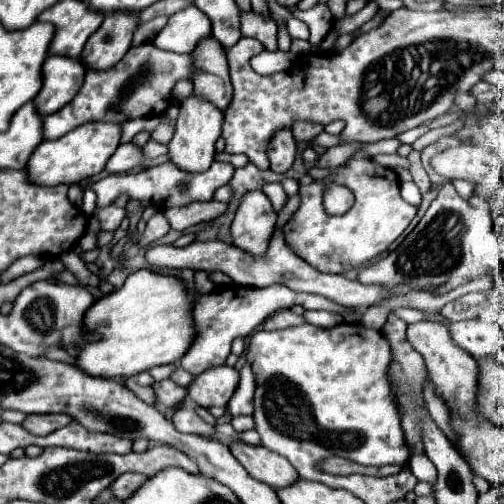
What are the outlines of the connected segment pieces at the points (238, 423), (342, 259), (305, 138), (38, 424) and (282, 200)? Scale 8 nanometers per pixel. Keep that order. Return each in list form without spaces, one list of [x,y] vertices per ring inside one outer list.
[[[240,416],[240,418],[232,418],[232,426],[238,434],[246,432],[246,430],[252,430],[254,428],[254,418],[252,416]]]
[[[348,160],[346,164],[338,166],[334,170],[334,174],[328,178],[332,182],[352,182],[352,192],[354,192],[354,206],[350,208],[350,212],[346,212],[344,216],[330,216],[324,212],[322,206],[322,190],[324,190],[324,182],[312,182],[308,186],[300,186],[300,208],[294,214],[294,222],[288,224],[288,232],[286,232],[286,242],[294,246],[294,250],[300,254],[300,258],[304,258],[310,266],[314,268],[330,268],[326,272],[332,274],[344,274],[352,268],[358,268],[360,264],[366,264],[368,260],[376,258],[380,252],[384,252],[412,222],[414,214],[416,214],[416,206],[408,204],[402,196],[400,196],[400,188],[398,188],[398,176],[394,170],[378,166],[374,160]]]
[[[296,122],[294,128],[292,128],[292,134],[294,134],[294,140],[298,144],[310,144],[318,132],[322,132],[324,126],[322,124],[312,124],[312,122]]]
[[[30,414],[22,426],[36,436],[46,436],[58,428],[68,426],[70,422],[74,420],[68,414]]]
[[[266,184],[264,188],[262,188],[262,192],[270,198],[270,202],[272,202],[272,206],[286,206],[286,200],[288,200],[288,196],[286,196],[286,192],[284,192],[284,188],[280,186],[280,184]]]

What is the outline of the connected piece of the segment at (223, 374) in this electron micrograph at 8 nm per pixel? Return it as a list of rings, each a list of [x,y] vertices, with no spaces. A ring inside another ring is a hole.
[[[216,366],[194,378],[194,382],[188,386],[188,396],[202,408],[226,406],[236,392],[238,380],[240,374],[236,368]]]

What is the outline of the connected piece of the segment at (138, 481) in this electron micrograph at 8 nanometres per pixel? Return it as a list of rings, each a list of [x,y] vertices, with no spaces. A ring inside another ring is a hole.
[[[128,472],[128,474],[122,474],[116,478],[116,482],[110,486],[110,492],[114,498],[120,498],[120,500],[126,500],[130,498],[144,482],[148,480],[146,474],[136,474],[136,472]]]

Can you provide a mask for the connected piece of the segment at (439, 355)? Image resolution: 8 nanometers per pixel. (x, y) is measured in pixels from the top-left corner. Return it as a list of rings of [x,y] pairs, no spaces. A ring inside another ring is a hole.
[[[422,320],[422,322],[410,324],[408,342],[412,344],[412,348],[416,352],[422,354],[430,380],[434,382],[436,394],[440,394],[446,402],[456,404],[460,408],[460,412],[474,414],[472,404],[474,404],[474,396],[478,390],[478,362],[468,352],[464,352],[460,346],[456,346],[456,342],[450,336],[448,326],[438,320]],[[450,398],[454,398],[454,400],[450,400]]]

